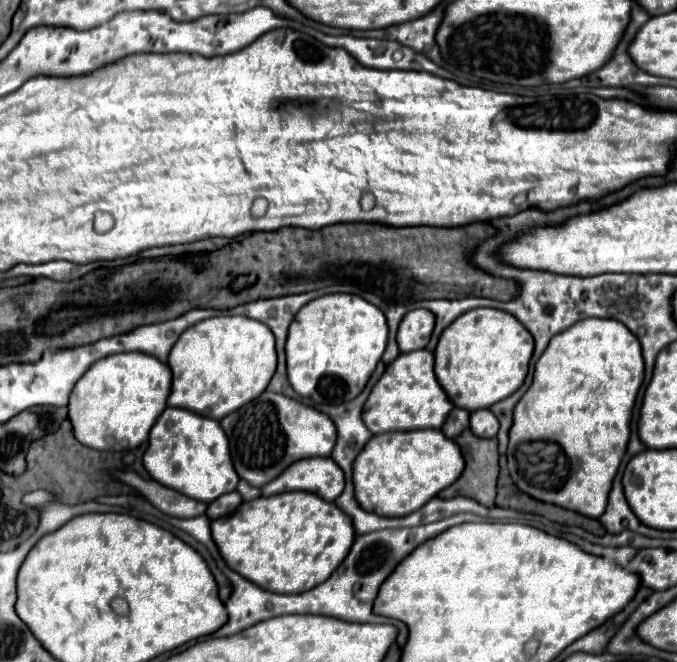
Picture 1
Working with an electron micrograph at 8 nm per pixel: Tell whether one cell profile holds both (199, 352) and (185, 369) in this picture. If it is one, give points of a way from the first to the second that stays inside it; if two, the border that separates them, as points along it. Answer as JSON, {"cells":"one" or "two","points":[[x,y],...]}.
{"cells":"one","points":[[189,360]]}

